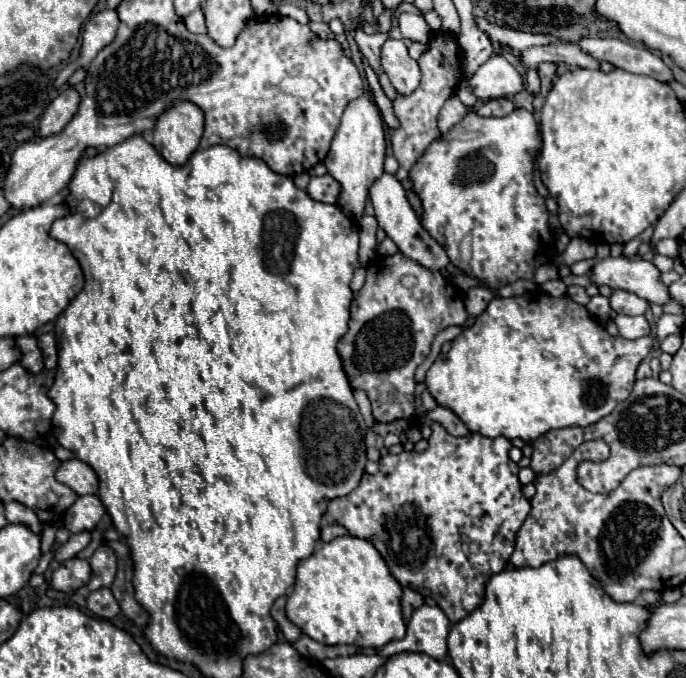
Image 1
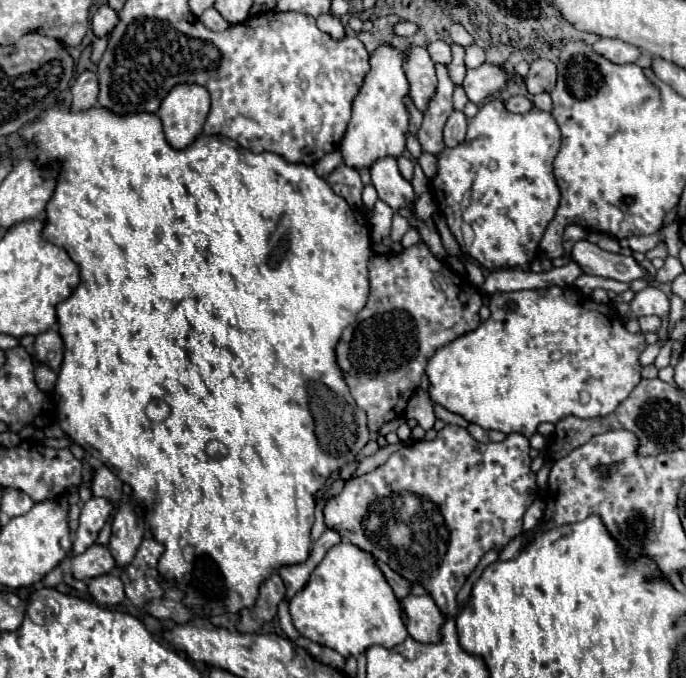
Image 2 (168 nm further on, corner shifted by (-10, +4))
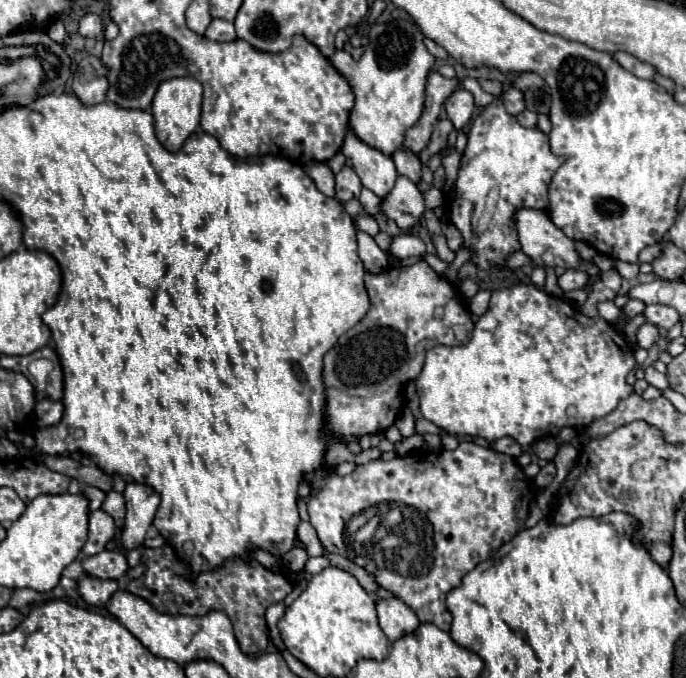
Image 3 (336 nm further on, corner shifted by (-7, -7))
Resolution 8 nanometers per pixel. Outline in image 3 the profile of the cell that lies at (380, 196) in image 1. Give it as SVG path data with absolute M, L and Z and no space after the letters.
M346 127L342 153L352 161L352 167L366 189L374 191L380 199L384 199L392 191L398 177L392 157L360 141L350 127Z

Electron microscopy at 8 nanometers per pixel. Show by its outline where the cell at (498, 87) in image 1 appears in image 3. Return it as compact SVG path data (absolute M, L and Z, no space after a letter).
M458 89L446 99L444 109L448 119L454 123L454 127L462 129L474 113L474 97L466 89Z

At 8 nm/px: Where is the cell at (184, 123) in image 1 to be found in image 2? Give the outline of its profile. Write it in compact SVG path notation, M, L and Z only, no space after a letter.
M179 84L165 96L157 116L163 122L163 132L165 132L167 142L171 144L171 148L183 150L183 148L191 146L201 136L209 108L211 108L209 92L203 86L197 86L197 84Z

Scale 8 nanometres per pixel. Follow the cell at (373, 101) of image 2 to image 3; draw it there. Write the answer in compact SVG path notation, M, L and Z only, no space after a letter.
M406 19L378 23L370 27L368 45L360 61L354 61L346 51L336 51L330 61L336 71L346 77L356 97L354 109L350 111L352 131L366 145L392 155L424 107L426 79L436 61L424 45L424 33L414 21Z

